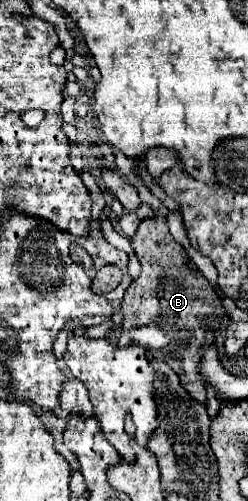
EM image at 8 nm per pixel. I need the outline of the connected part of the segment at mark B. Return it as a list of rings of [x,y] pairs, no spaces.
[[[157,214],[141,220],[135,236],[131,236],[131,246],[141,262],[141,274],[123,298],[121,312],[125,320],[121,324],[119,346],[129,342],[145,346],[151,358],[167,362],[181,376],[183,388],[195,400],[205,402],[205,384],[199,380],[199,356],[203,356],[203,348],[211,340],[217,340],[221,328],[229,328],[231,316],[217,288],[187,264],[189,254],[171,236],[165,216]]]

